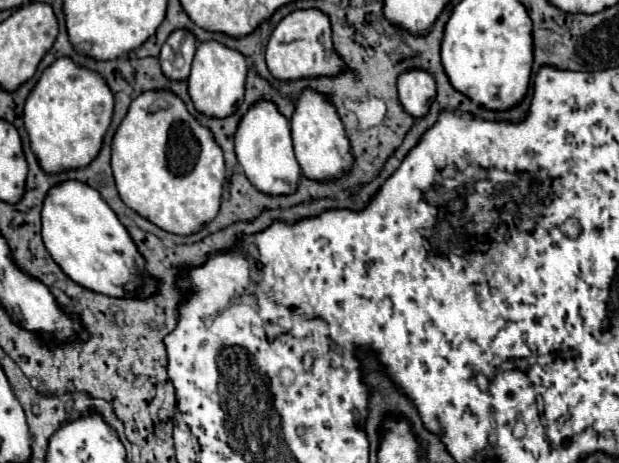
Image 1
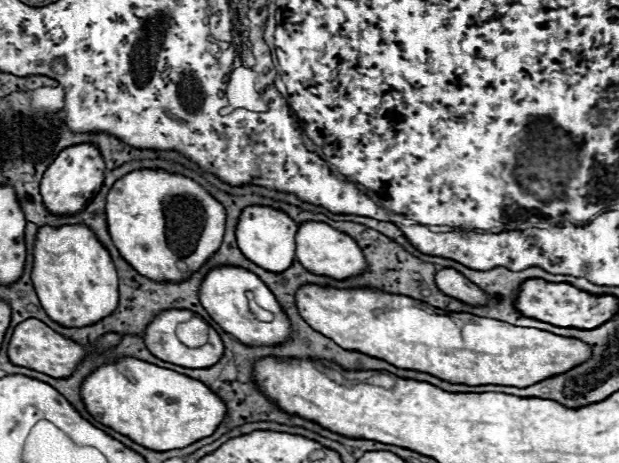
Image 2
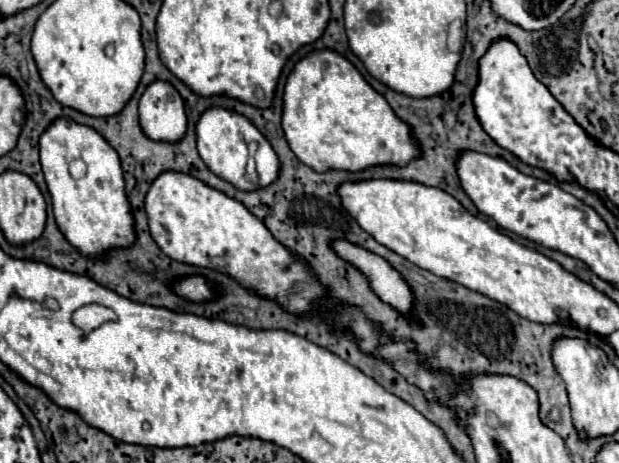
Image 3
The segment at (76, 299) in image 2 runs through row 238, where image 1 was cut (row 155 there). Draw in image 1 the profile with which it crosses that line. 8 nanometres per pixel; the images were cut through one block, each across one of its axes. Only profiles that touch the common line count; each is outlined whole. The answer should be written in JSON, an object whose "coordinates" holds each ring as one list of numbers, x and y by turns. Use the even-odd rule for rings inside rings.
{"coordinates":[[58,58,48,66,24,106,26,132,42,170,58,174,60,170,88,166,88,162,100,152,104,134,112,120,112,108,114,96,100,74,76,66,70,58]]}

